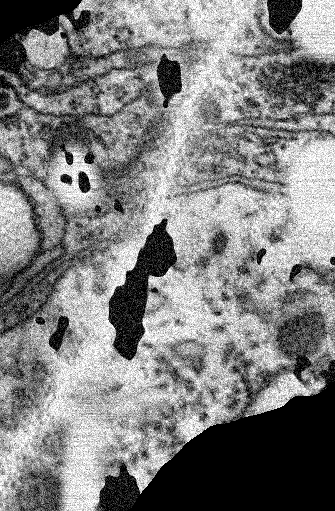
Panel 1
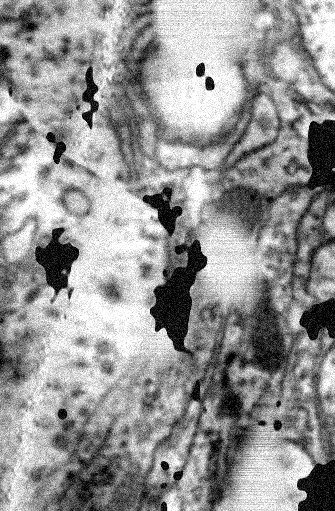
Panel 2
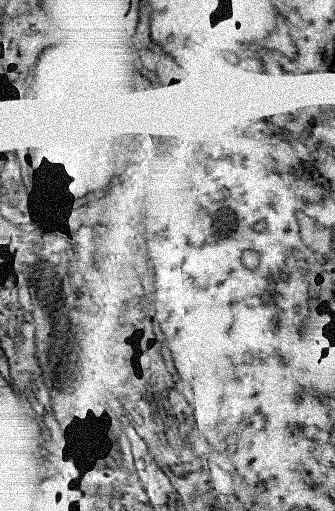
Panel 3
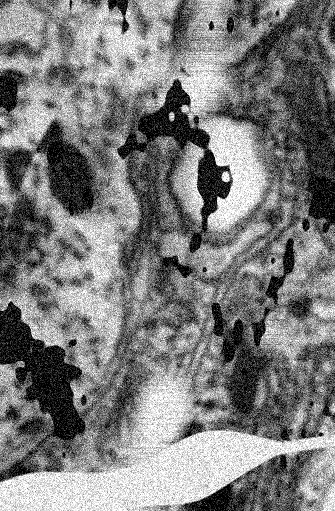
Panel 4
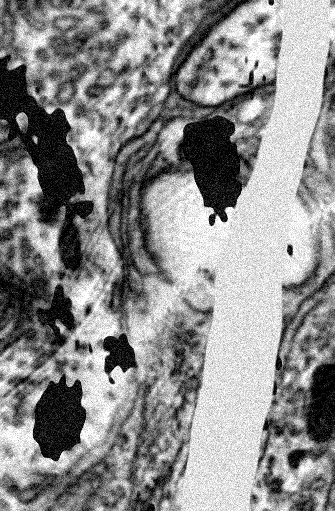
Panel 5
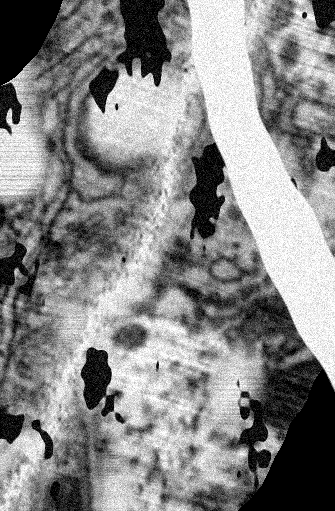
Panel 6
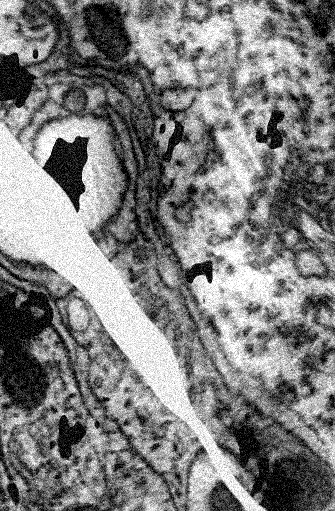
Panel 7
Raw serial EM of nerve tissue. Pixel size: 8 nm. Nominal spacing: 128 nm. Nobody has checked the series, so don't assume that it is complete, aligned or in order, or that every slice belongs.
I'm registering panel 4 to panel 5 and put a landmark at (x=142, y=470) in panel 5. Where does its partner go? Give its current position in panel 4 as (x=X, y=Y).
(x=117, y=434)

